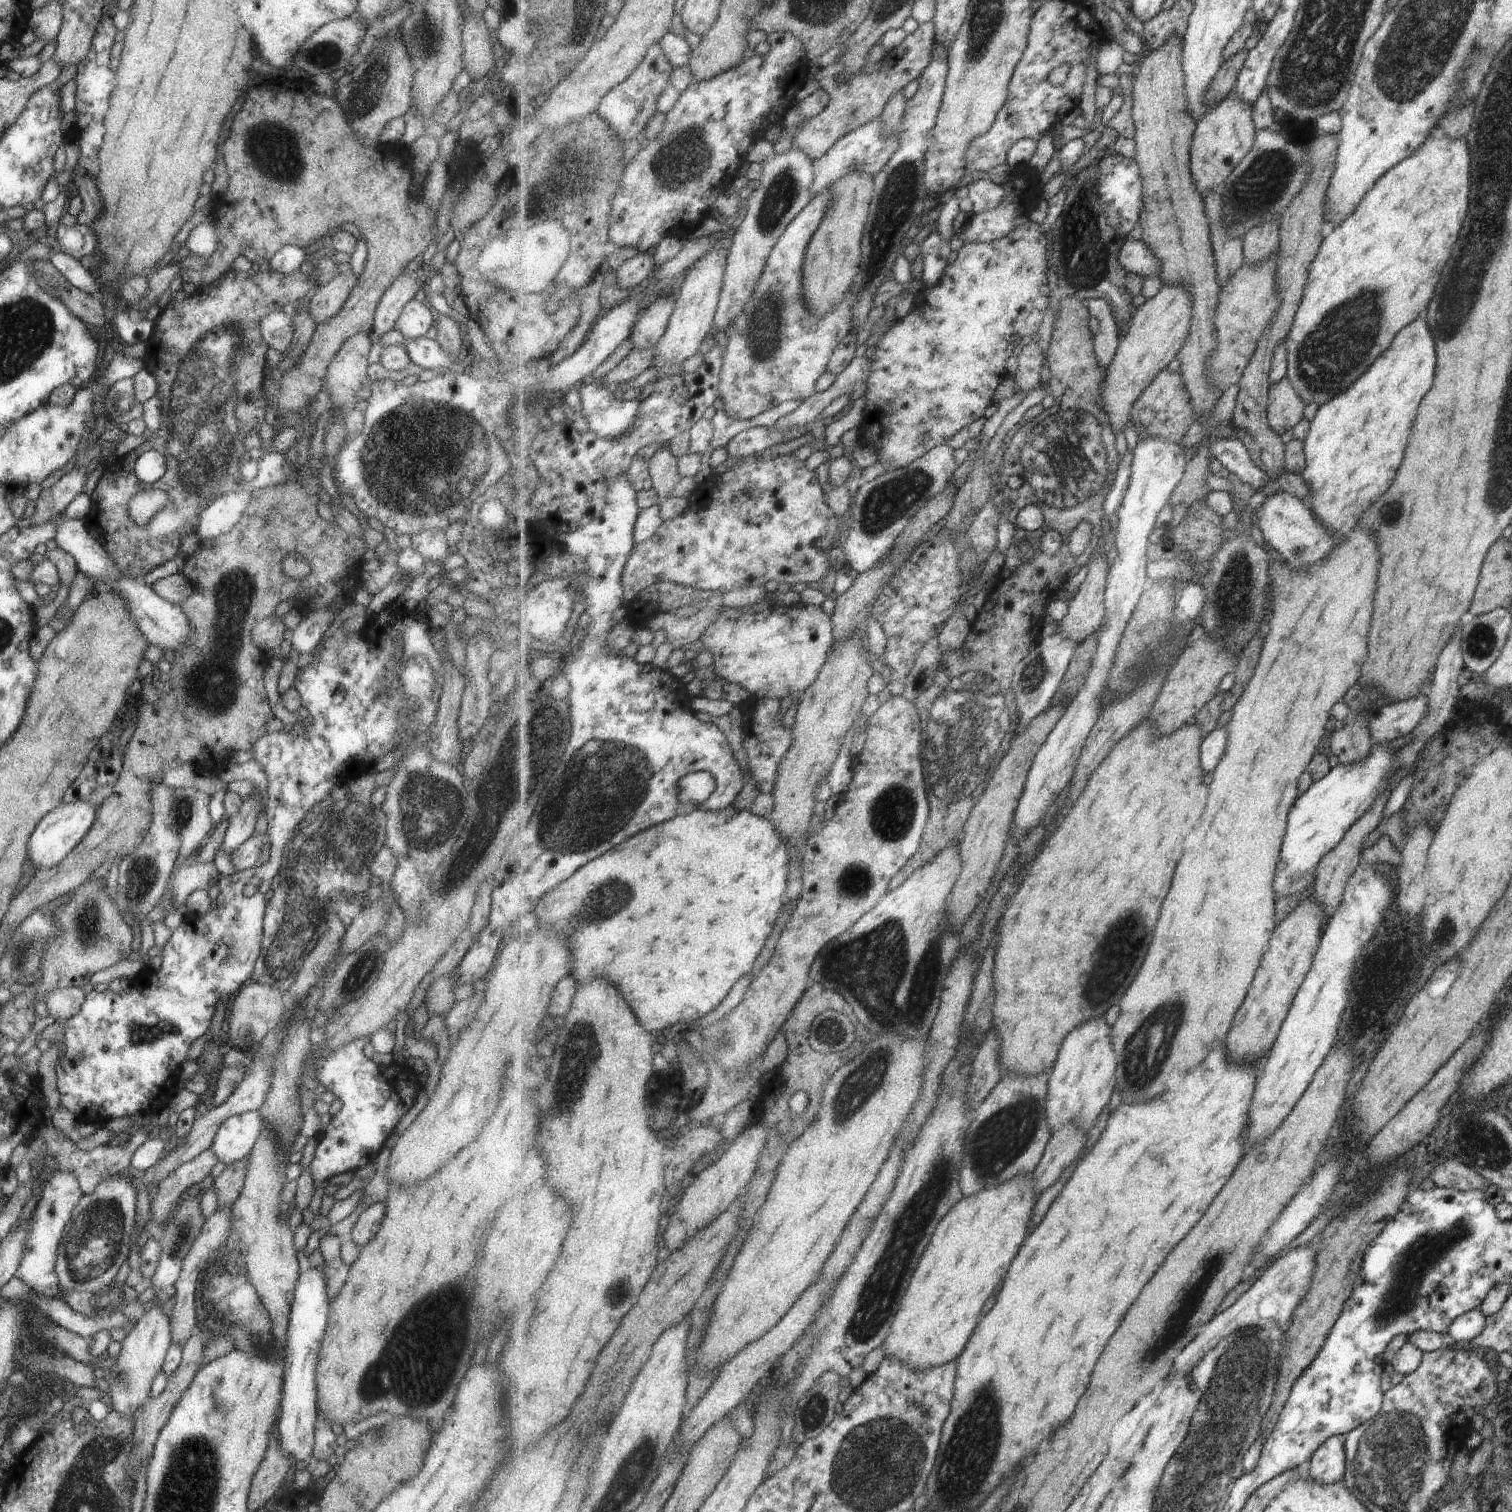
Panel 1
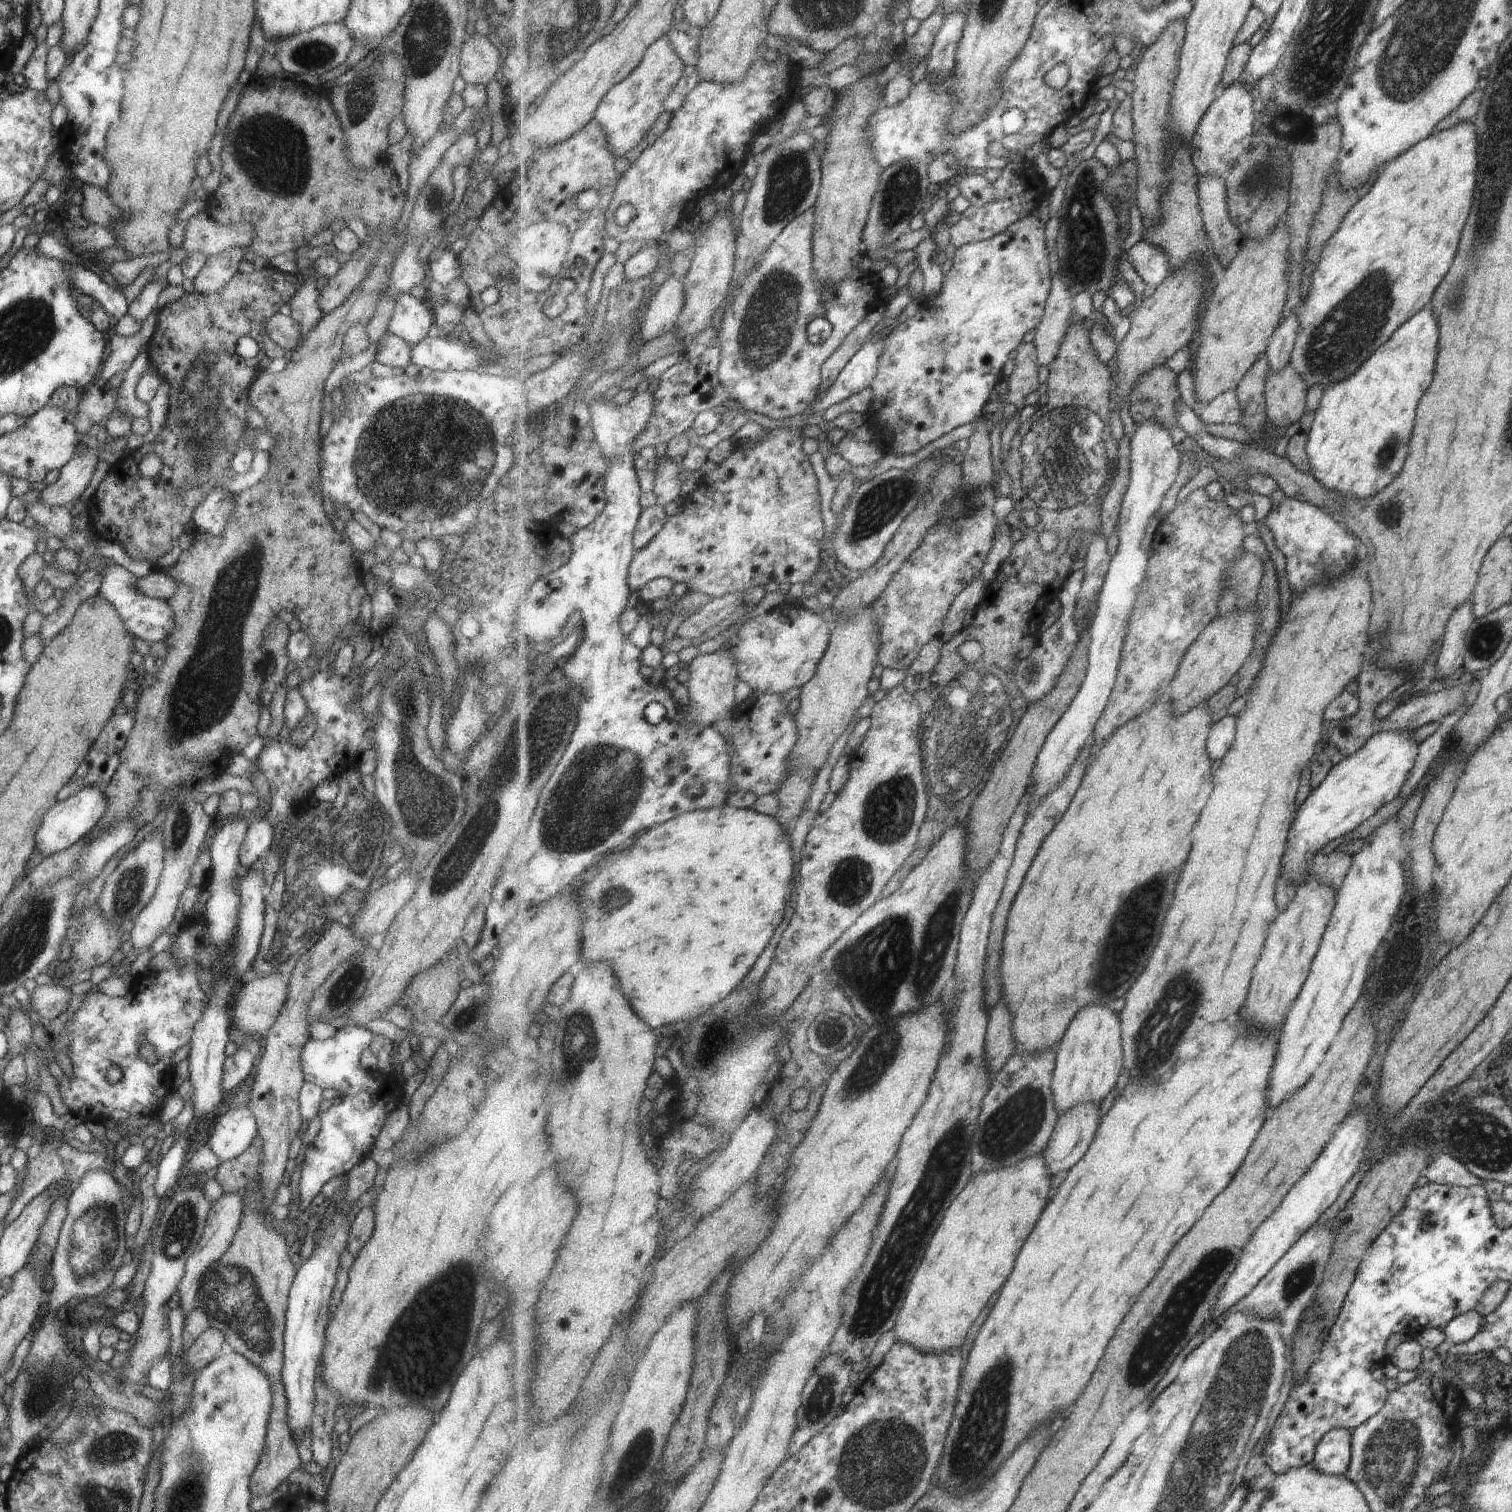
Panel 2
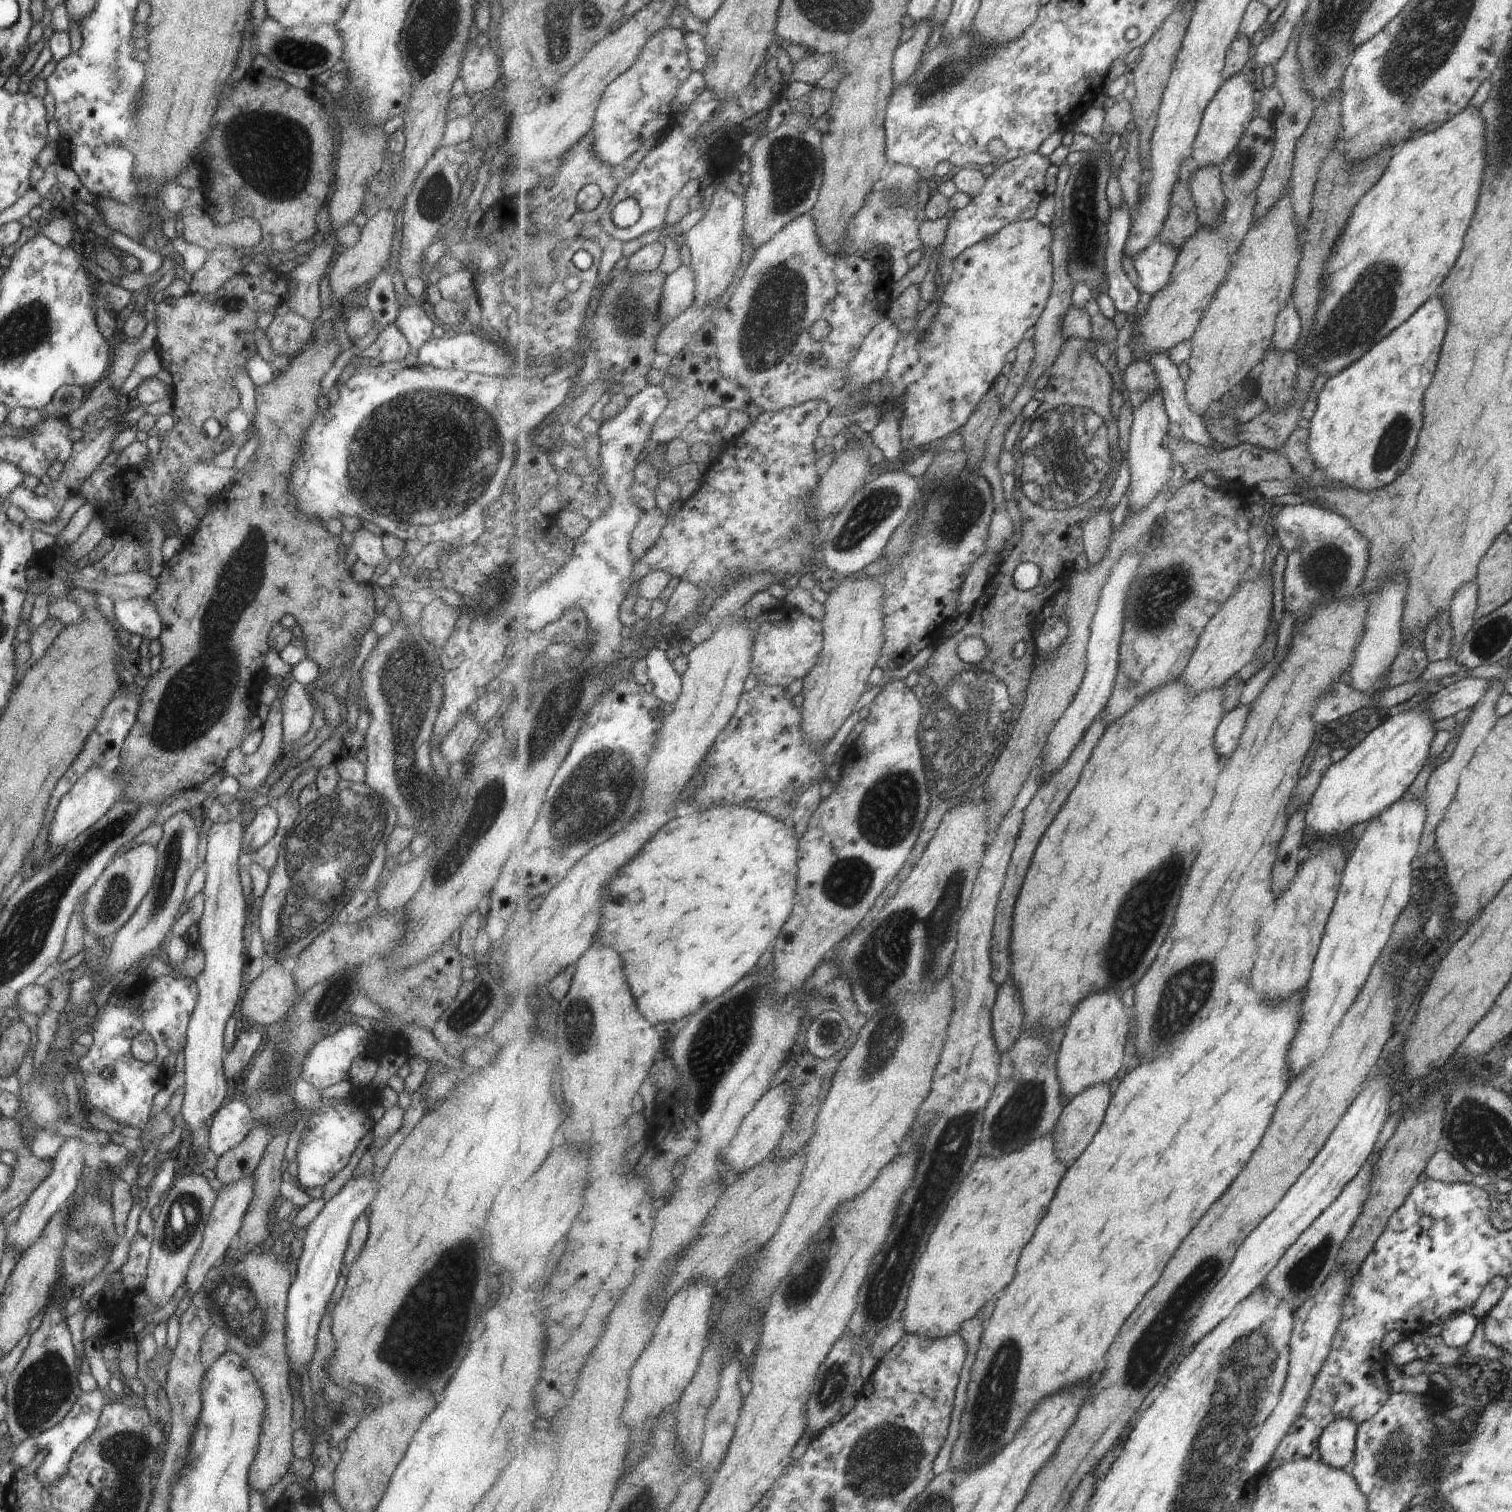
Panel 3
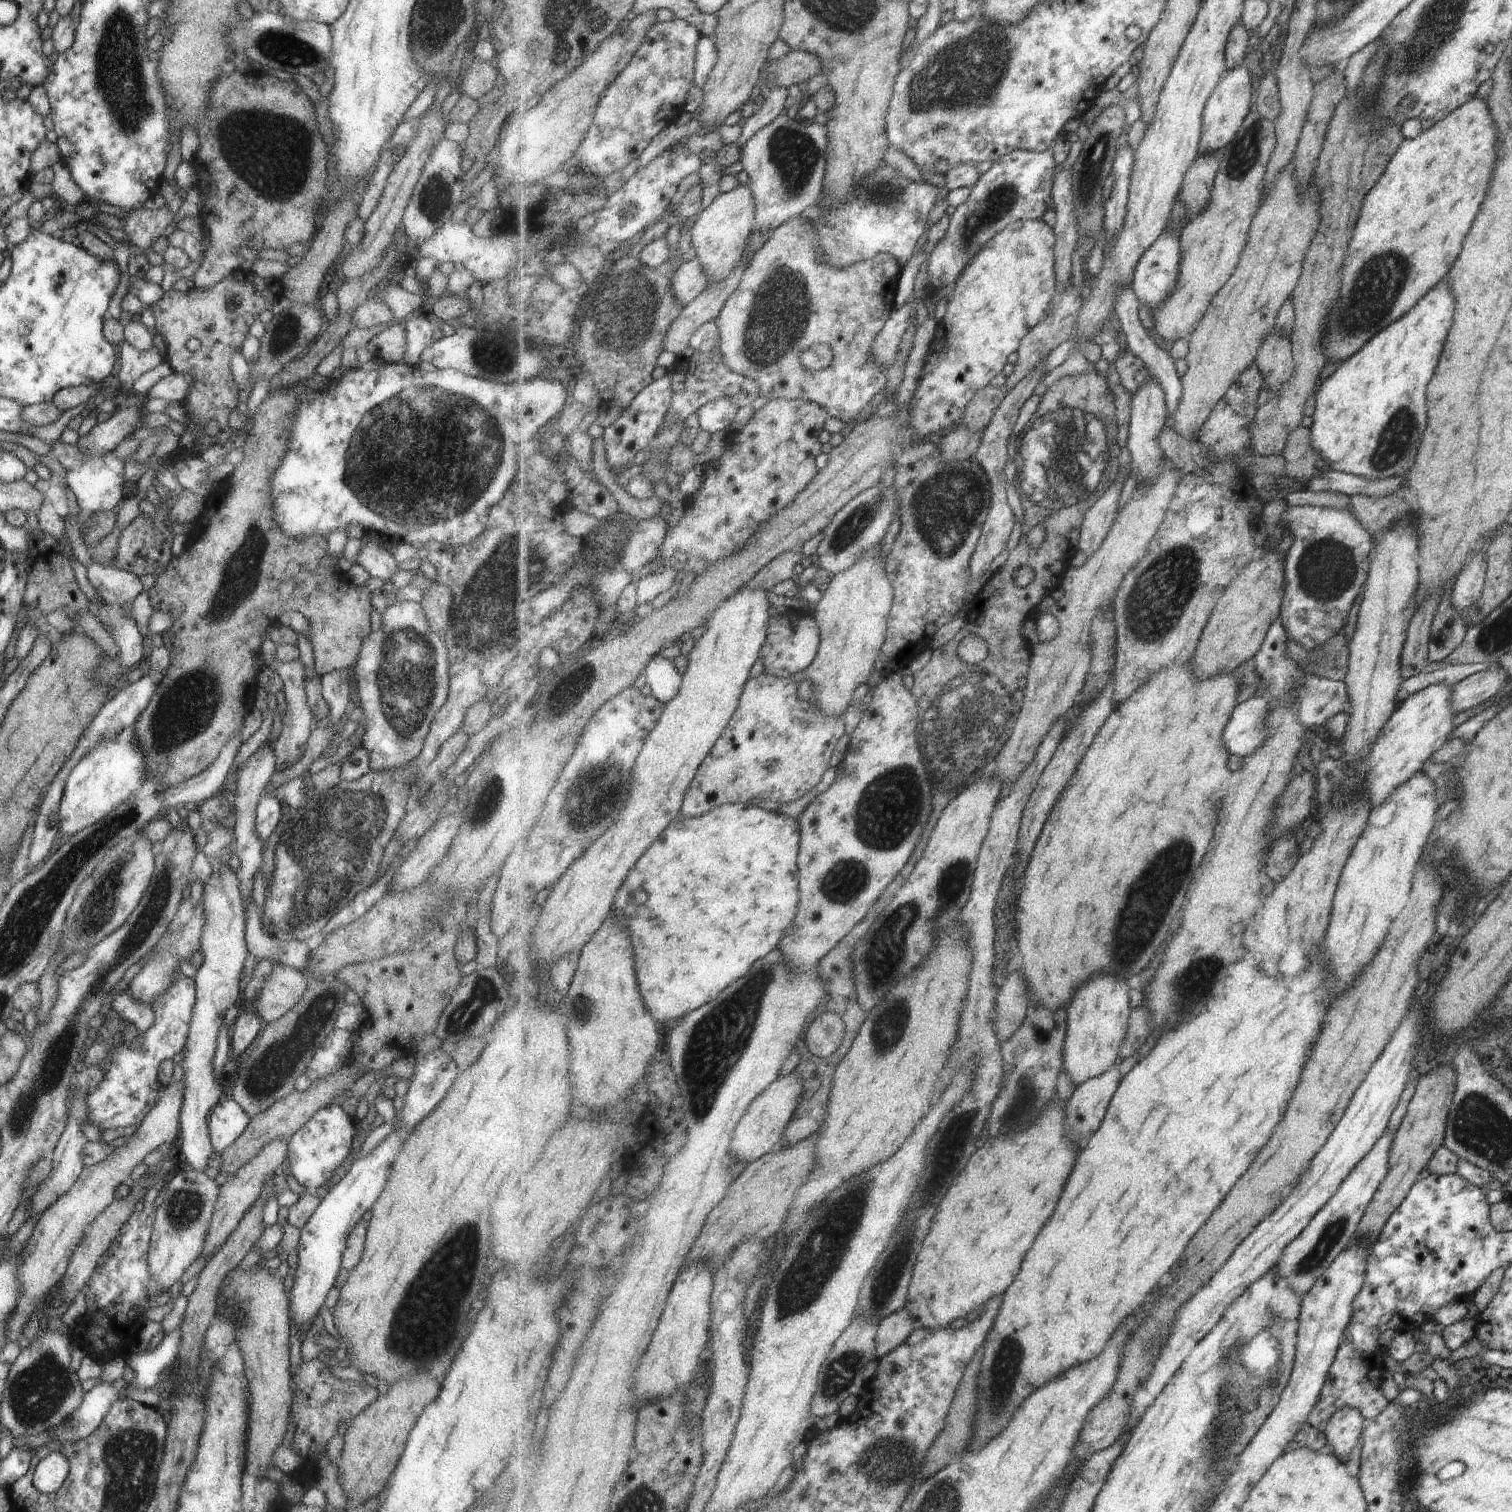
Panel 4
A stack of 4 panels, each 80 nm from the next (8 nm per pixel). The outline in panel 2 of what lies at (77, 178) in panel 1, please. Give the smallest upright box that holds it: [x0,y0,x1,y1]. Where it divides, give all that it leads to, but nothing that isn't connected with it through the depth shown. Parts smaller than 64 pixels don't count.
[78,183,119,228]

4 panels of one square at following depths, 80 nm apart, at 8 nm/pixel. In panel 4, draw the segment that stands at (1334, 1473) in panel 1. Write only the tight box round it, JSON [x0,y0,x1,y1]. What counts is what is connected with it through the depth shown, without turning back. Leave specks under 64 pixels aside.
[1325,1409,1363,1463]

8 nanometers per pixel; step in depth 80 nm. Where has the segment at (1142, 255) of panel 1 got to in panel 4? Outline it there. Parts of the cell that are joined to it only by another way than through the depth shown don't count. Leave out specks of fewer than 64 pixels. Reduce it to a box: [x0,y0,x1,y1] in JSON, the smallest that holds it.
[1131,230,1182,311]

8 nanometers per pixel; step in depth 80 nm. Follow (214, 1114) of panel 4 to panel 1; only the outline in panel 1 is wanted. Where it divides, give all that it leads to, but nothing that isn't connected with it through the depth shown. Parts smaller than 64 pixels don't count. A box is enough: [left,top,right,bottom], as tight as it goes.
[210,1111,262,1165]

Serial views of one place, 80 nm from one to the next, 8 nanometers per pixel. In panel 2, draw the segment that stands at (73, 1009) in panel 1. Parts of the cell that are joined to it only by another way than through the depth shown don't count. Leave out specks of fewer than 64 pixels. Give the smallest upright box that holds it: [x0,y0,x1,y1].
[28,980,71,1020]

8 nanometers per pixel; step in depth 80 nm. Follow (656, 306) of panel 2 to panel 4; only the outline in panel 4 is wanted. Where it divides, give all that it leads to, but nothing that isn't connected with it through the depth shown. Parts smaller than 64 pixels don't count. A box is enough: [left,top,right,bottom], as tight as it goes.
[671,256,708,307]

